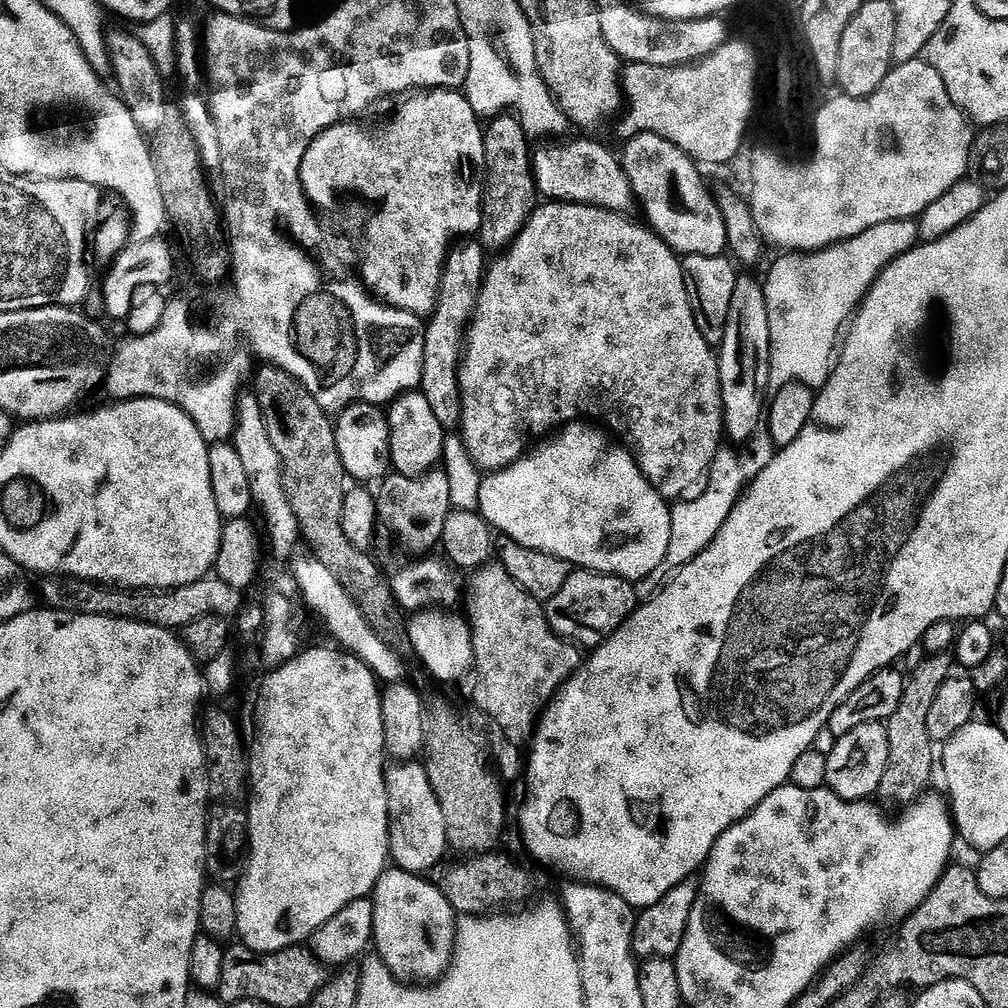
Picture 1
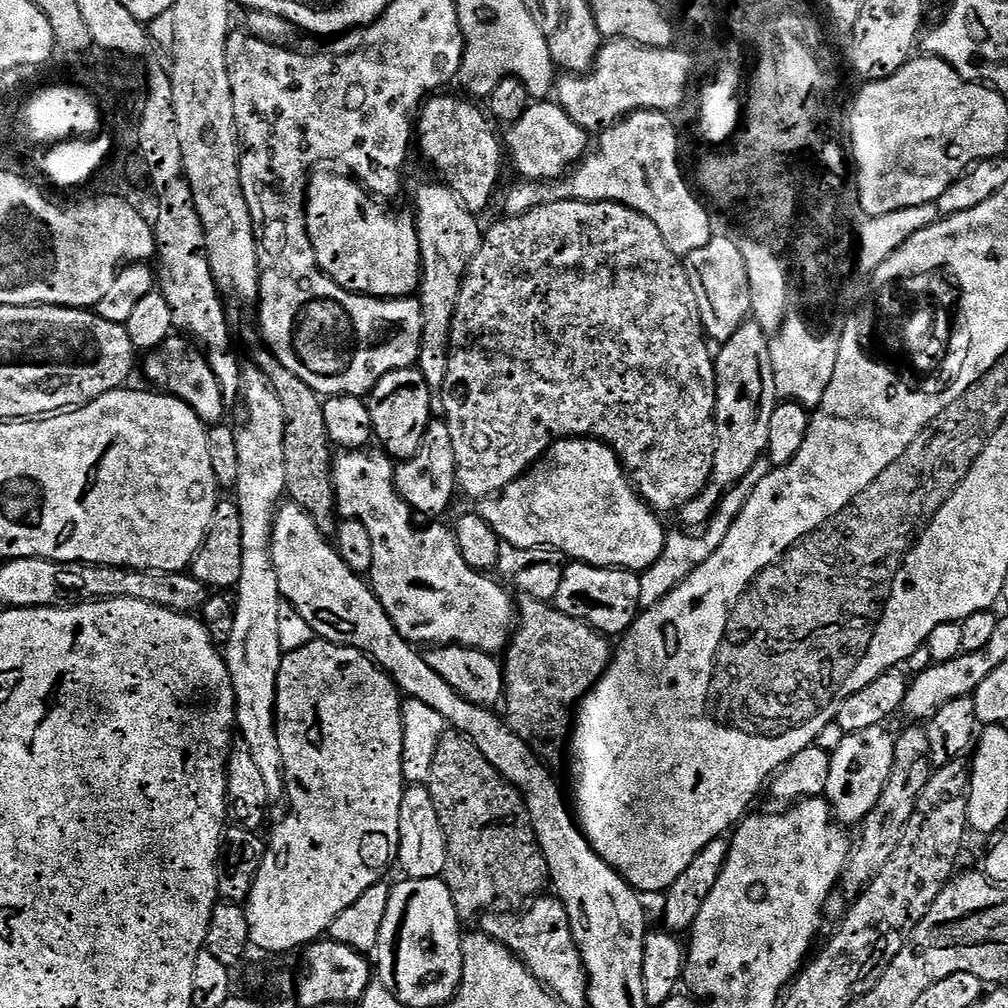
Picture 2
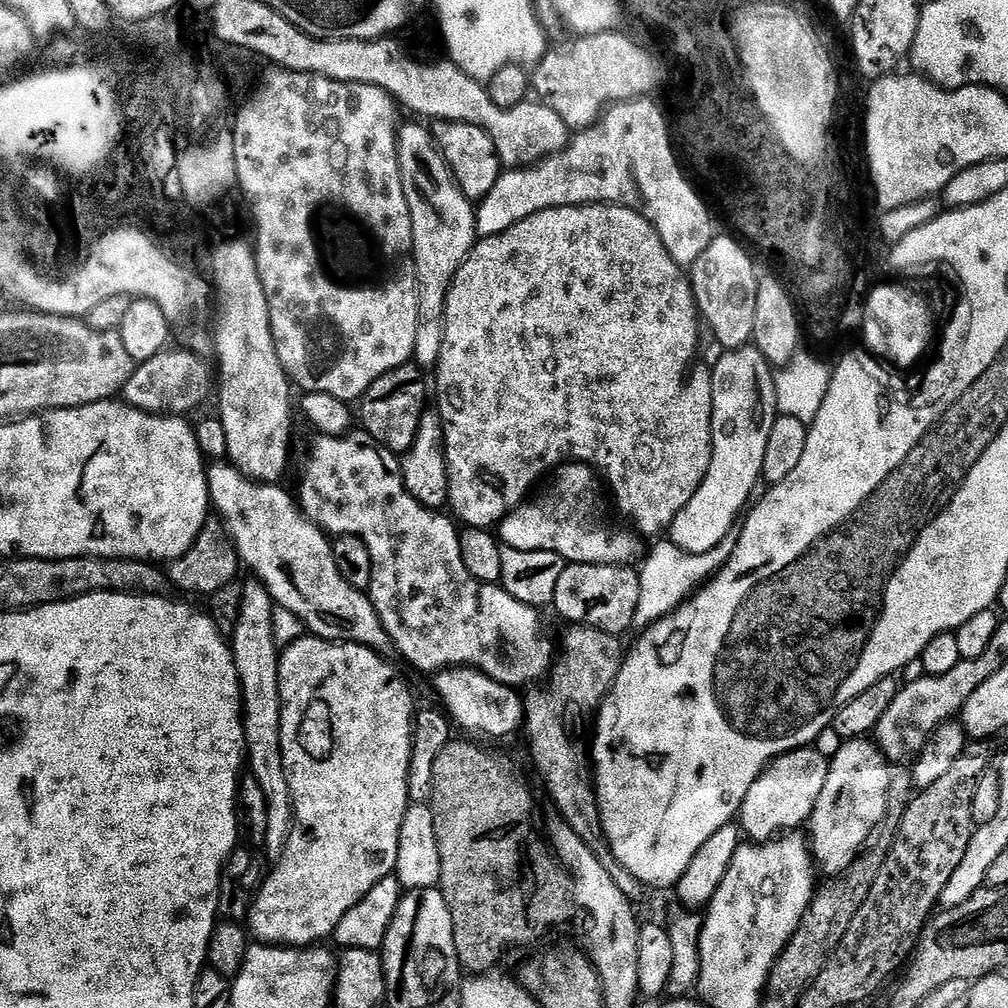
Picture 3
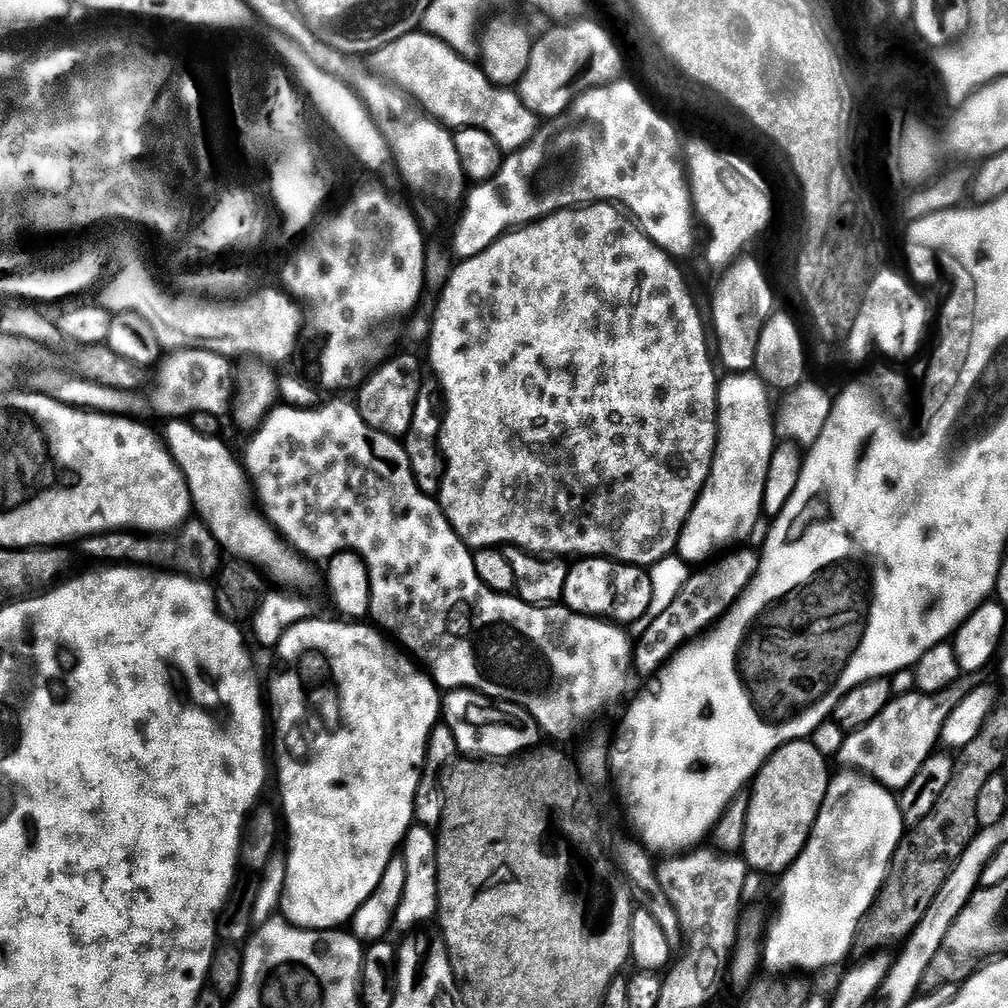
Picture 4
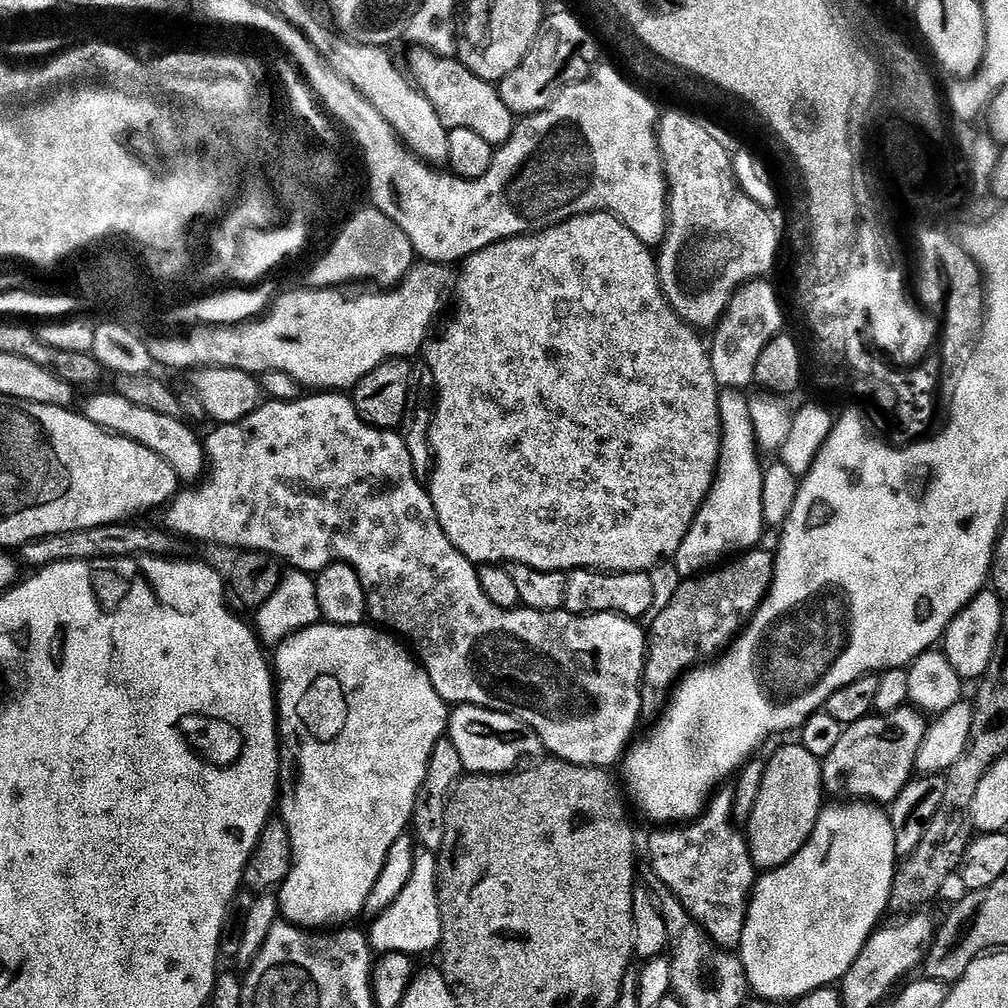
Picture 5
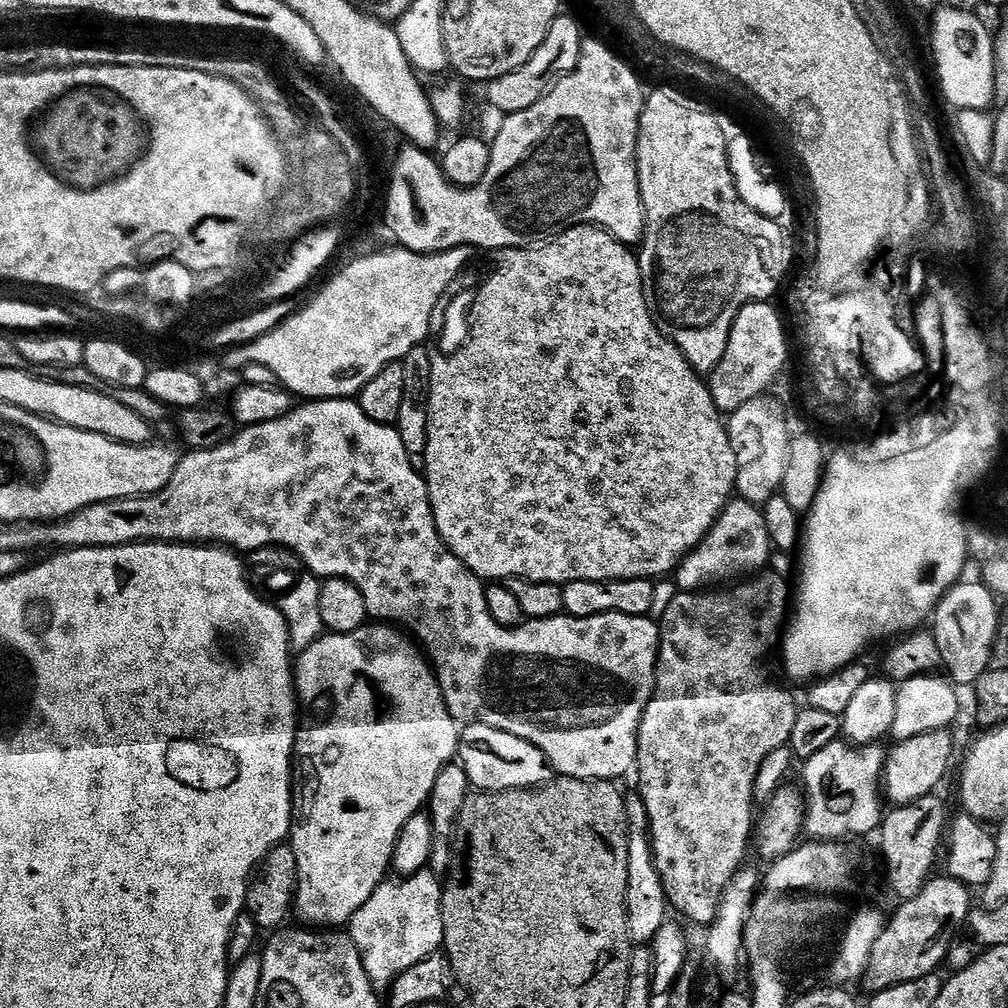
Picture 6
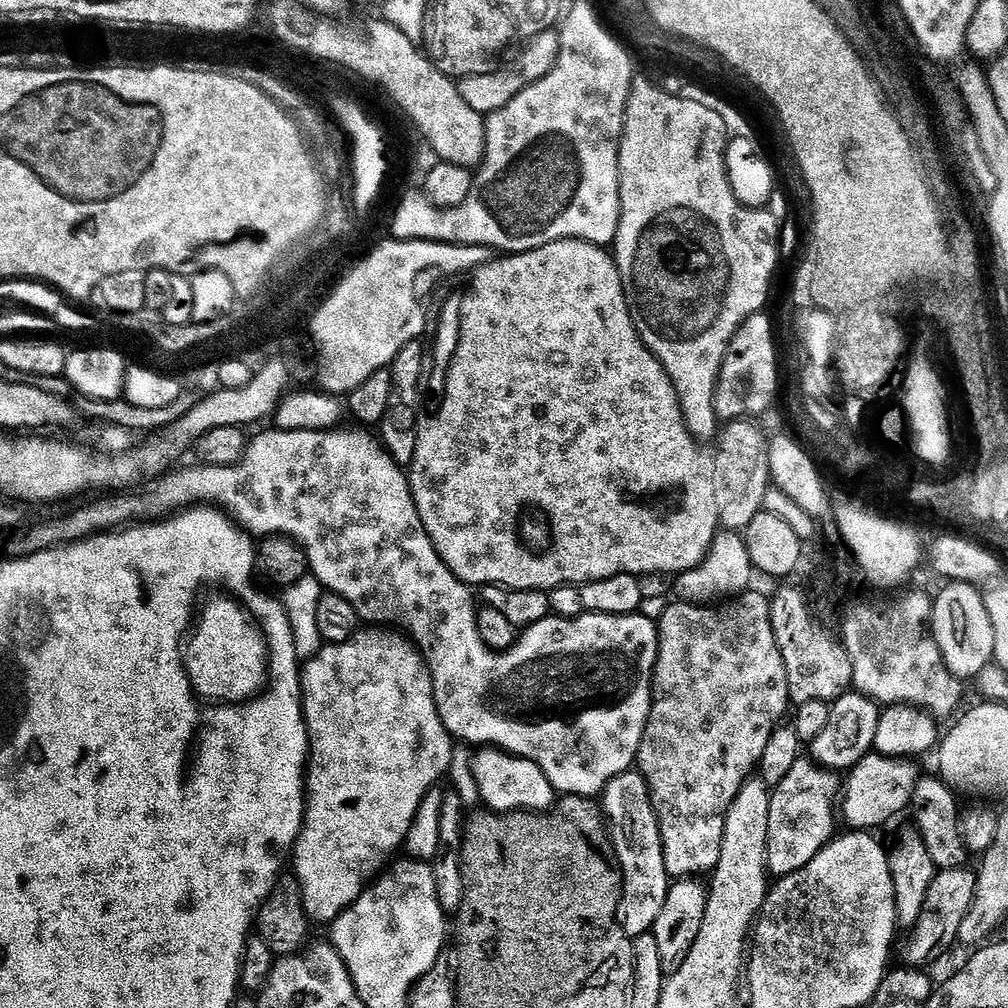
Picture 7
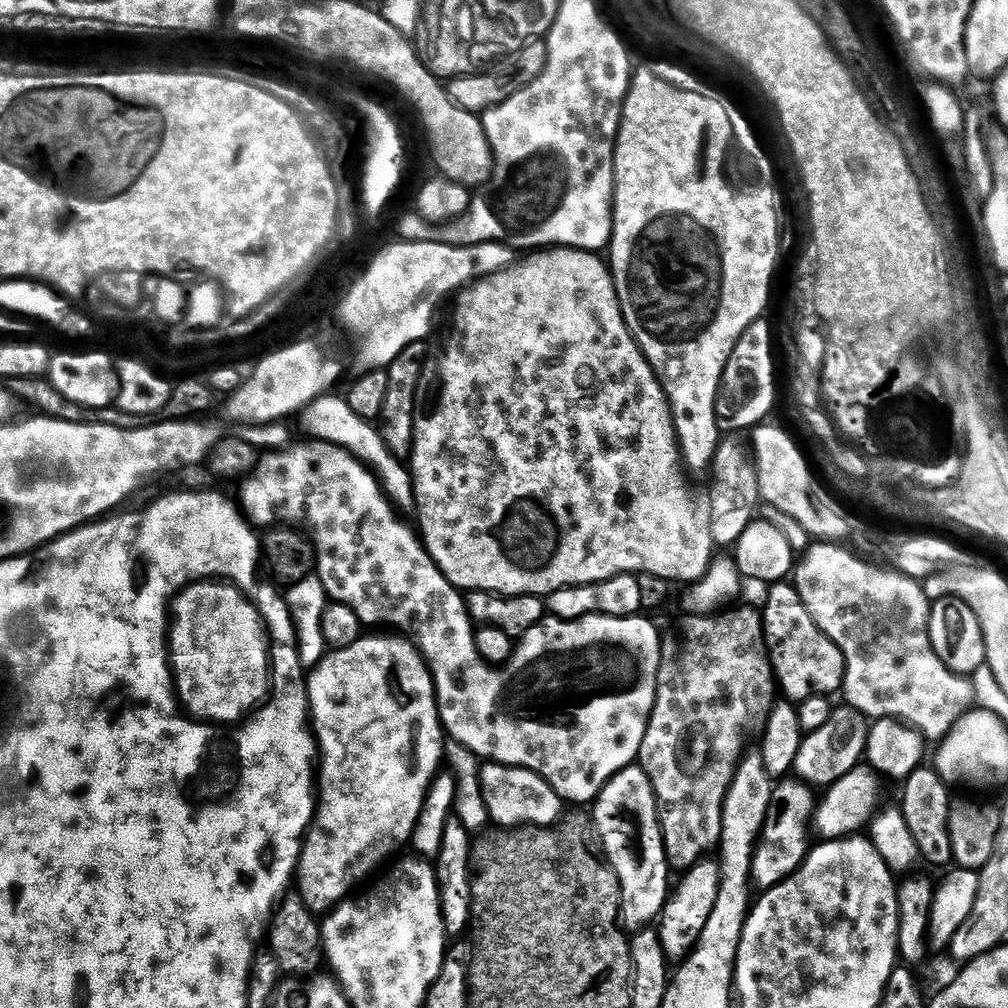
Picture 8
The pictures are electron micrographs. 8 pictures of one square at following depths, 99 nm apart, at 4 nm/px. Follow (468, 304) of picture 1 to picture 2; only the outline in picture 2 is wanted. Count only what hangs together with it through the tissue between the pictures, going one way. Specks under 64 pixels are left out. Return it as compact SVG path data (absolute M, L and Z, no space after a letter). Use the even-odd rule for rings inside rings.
M420 184L416 188L416 230L420 238L420 286L418 299L420 309L424 311L424 333L420 347L418 367L424 375L428 387L433 390L444 388L444 380L448 377L448 350L452 343L452 320L456 317L456 303L460 297L460 288L464 284L464 277L468 275L468 266L480 252L482 243L482 228L475 215L464 207L460 197L446 184Z

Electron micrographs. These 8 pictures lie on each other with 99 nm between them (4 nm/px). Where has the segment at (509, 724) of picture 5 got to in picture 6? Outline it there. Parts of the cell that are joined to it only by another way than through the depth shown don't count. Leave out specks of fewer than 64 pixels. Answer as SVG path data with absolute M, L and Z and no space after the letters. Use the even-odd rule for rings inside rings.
M466 724L460 732L458 763L466 770L469 785L482 792L505 792L515 788L536 788L548 783L548 759L530 742L485 724Z

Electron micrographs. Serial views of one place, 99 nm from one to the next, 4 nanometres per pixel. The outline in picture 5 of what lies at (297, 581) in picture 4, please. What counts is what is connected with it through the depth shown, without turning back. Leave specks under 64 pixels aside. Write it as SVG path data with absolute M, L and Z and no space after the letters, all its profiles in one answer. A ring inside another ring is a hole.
M115 390L104 392L101 396L92 396L82 407L82 414L94 426L104 428L116 436L125 436L158 454L174 469L176 475L184 482L196 482L206 472L206 448L191 432L183 419L175 420L162 414L154 414L154 410L146 410L146 406L138 406L126 398L122 398Z

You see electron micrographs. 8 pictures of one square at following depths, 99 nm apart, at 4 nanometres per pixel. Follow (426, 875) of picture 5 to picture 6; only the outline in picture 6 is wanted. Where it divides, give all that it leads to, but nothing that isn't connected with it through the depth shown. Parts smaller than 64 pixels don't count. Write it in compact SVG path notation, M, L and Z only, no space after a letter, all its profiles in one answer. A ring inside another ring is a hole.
M431 870L392 878L380 885L378 898L368 900L366 906L352 916L350 935L376 990L391 989L393 980L410 970L410 966L418 966L418 962L441 951L444 942L441 891L441 881Z

